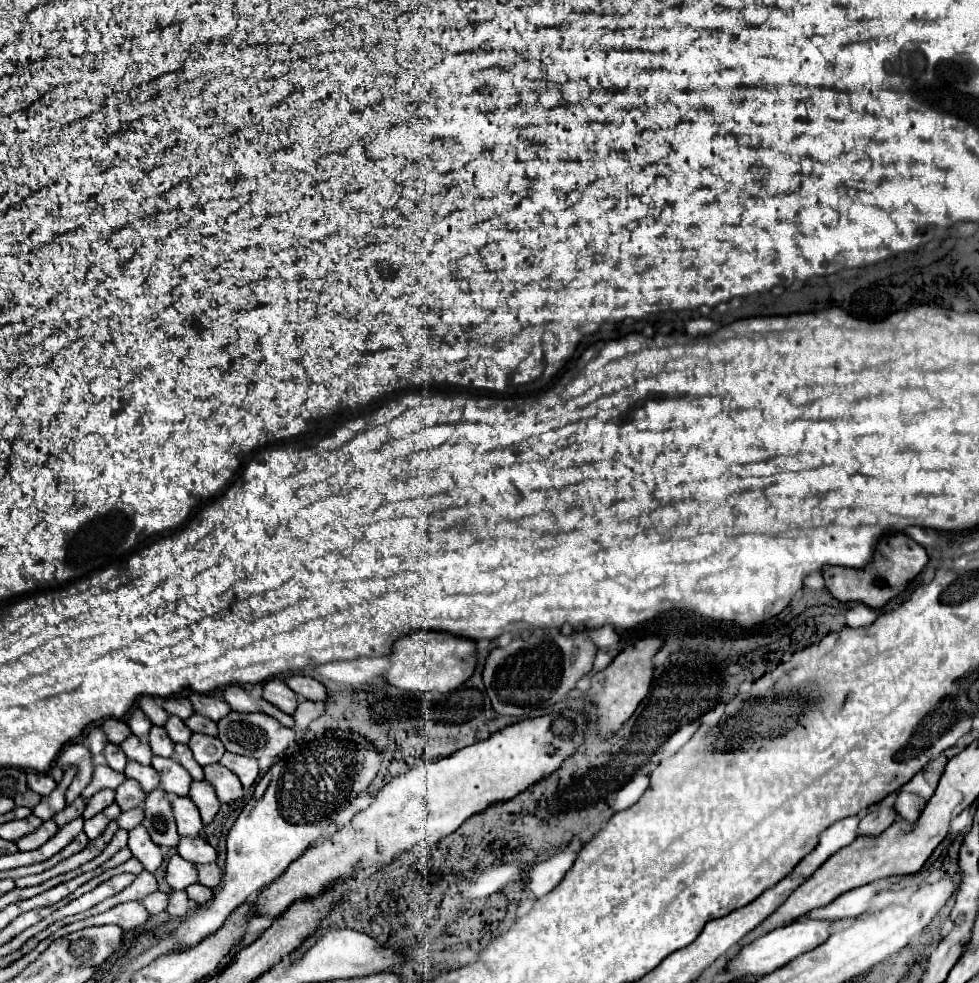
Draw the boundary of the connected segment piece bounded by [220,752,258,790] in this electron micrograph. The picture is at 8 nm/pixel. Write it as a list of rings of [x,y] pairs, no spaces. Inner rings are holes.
[[[226,752],[220,760],[222,766],[226,766],[230,772],[234,772],[242,786],[246,790],[250,790],[258,778],[258,762],[254,758],[248,758],[248,756],[238,756],[238,754],[232,754],[232,752]]]

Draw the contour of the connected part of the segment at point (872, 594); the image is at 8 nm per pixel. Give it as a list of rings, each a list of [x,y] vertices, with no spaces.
[[[894,534],[894,536],[886,536],[880,540],[874,552],[874,560],[866,568],[856,570],[856,568],[842,568],[842,566],[826,566],[824,580],[826,580],[828,592],[840,602],[862,602],[878,610],[888,600],[902,594],[908,588],[908,584],[916,580],[916,576],[922,572],[928,560],[930,558],[926,550],[920,544],[916,544],[910,536]]]

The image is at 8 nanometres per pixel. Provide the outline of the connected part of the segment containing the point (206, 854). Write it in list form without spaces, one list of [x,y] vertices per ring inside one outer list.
[[[200,836],[180,838],[180,844],[176,850],[178,850],[178,854],[184,856],[184,860],[188,860],[192,864],[208,864],[208,862],[216,860],[216,850]]]

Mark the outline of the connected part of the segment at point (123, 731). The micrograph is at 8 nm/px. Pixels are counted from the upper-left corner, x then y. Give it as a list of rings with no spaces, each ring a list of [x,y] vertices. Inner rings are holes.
[[[108,718],[104,724],[102,724],[102,730],[108,738],[108,742],[112,744],[120,744],[122,740],[126,740],[130,736],[130,728],[126,722],[122,720],[114,720],[114,718]]]

